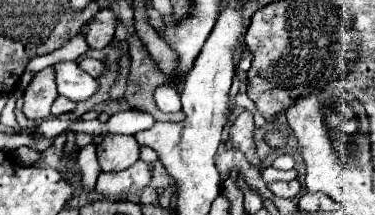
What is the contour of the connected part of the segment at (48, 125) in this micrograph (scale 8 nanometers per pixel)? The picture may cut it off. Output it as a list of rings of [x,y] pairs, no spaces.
[[[55,117],[55,119],[47,119],[47,121],[43,121],[39,125],[39,135],[41,137],[57,137],[57,135],[61,135],[65,131],[73,131],[71,127],[73,127],[73,123],[61,121],[61,119]]]

